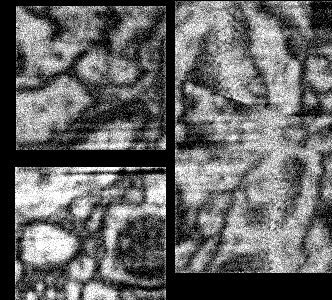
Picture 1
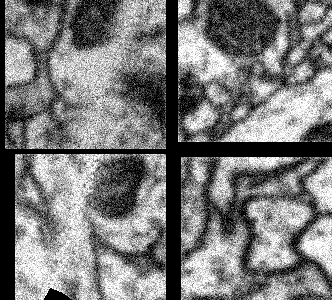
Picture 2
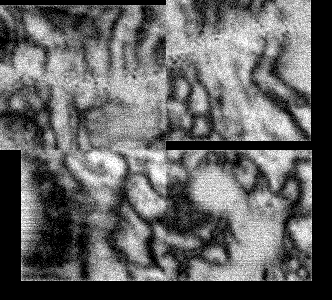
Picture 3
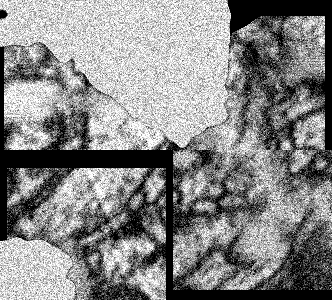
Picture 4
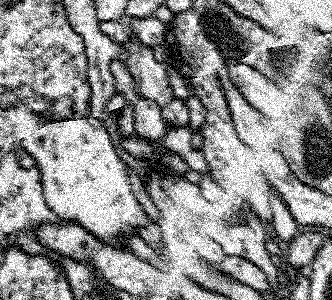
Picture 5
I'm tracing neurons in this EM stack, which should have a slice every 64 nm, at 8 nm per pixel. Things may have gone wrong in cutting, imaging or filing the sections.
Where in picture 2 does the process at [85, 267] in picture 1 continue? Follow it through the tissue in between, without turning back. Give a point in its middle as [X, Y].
[311, 12]

